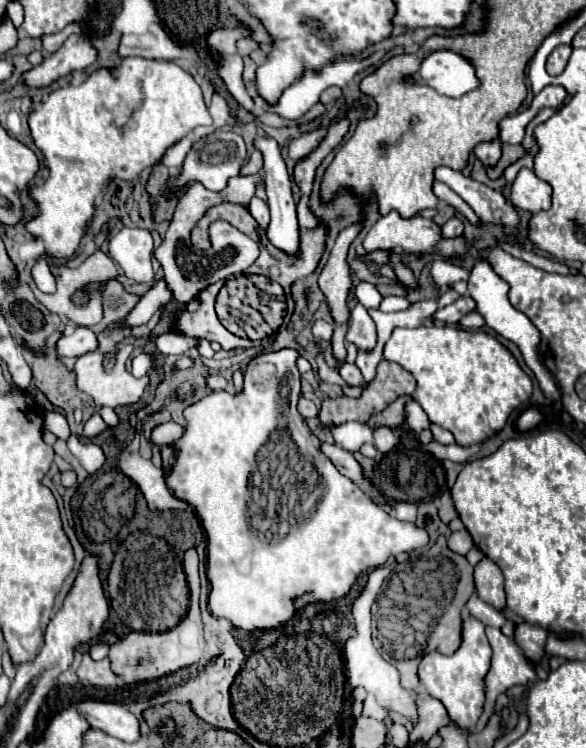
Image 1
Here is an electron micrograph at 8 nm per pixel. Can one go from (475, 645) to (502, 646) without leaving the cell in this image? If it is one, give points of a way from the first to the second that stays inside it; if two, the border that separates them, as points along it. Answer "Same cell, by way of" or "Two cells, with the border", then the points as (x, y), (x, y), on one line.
Two cells, with the border (476, 725), (480, 716), (483, 715), (485, 700), (487, 699), (485, 680), (490, 672), (493, 655), (488, 639)

